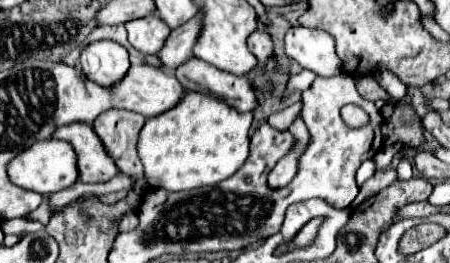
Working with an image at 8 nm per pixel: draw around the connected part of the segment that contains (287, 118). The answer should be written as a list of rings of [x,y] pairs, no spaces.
[[[295,103],[295,105],[291,105],[291,107],[287,107],[287,109],[279,111],[279,113],[273,113],[267,123],[269,123],[271,127],[279,129],[279,131],[285,131],[285,129],[289,129],[289,125],[295,121],[295,115],[297,115],[299,111],[301,111],[301,103]]]

